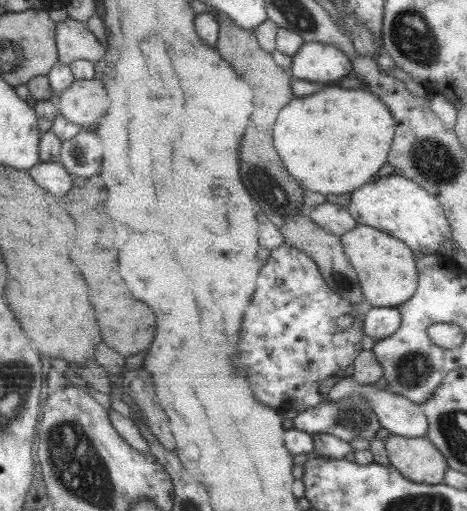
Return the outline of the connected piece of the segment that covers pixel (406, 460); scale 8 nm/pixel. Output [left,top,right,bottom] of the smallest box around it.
[385,433,449,485]

